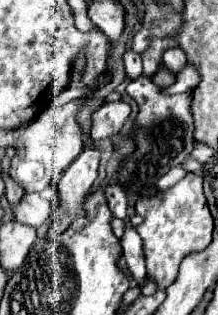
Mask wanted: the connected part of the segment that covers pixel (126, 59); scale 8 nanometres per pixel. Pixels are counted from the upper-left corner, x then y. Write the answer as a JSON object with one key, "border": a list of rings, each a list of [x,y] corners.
{"border":[[[127,50],[123,54],[123,66],[125,66],[125,78],[127,80],[135,80],[137,76],[141,76],[141,56],[133,50]]]}

